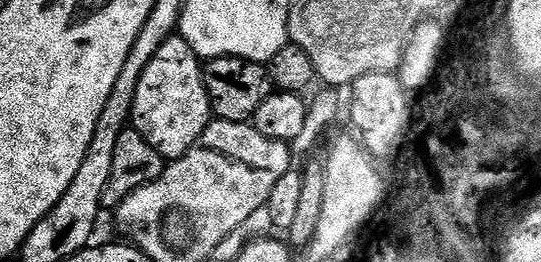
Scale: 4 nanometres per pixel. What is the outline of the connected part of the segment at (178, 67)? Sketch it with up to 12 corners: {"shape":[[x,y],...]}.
{"shape":[[180,35],[155,51],[131,118],[166,162],[212,117],[202,58]]}

